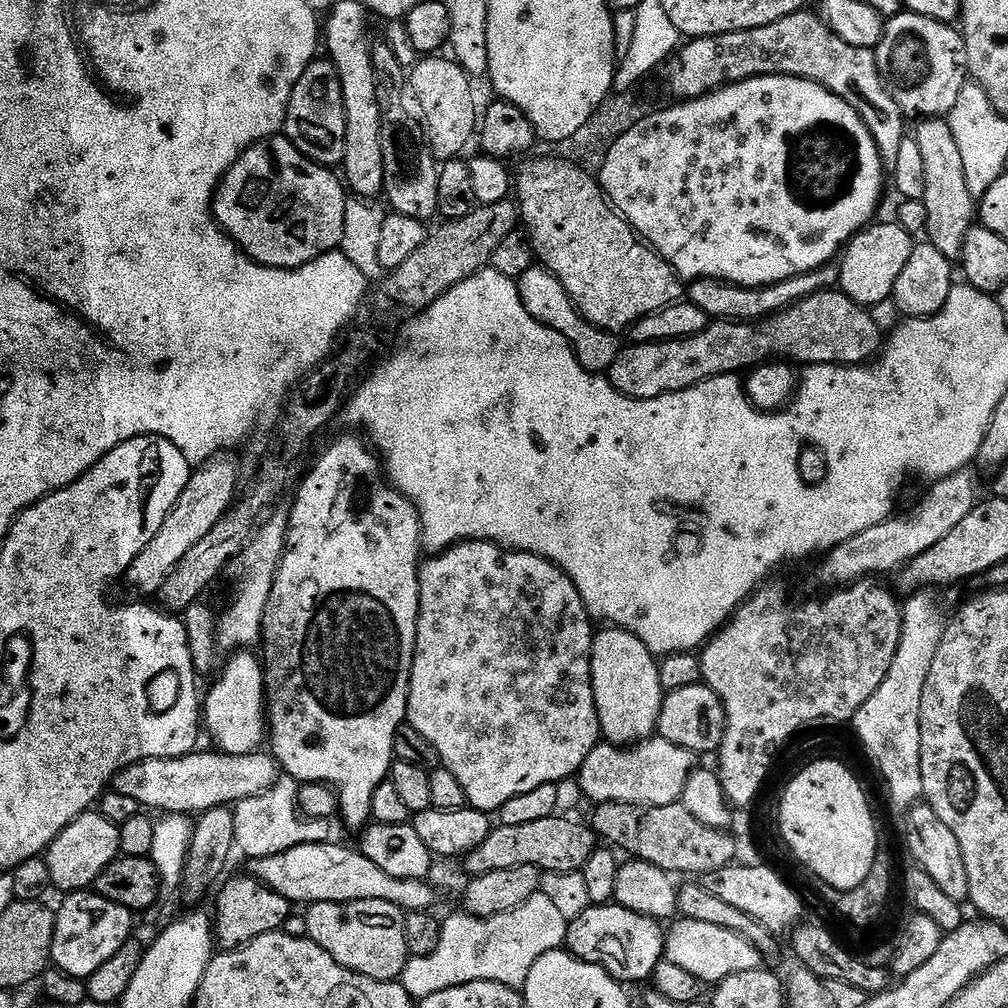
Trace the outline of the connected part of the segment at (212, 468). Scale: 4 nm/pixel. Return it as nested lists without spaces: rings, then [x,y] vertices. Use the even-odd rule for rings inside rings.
[[[213,458],[207,464],[201,464],[193,471],[186,482],[186,490],[182,490],[182,498],[159,521],[155,532],[149,535],[146,543],[141,547],[138,558],[130,562],[126,573],[126,581],[137,592],[137,597],[155,597],[166,586],[166,578],[174,574],[174,566],[182,562],[182,558],[195,544],[202,542],[214,526],[227,514],[237,499],[236,492],[236,464],[225,458]]]

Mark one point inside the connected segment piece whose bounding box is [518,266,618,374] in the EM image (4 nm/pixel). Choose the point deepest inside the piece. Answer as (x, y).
(545, 298)

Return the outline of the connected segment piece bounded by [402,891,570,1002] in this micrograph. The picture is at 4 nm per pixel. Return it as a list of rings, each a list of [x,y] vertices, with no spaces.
[[[542,891],[535,892],[522,907],[497,916],[459,915],[443,921],[442,938],[434,954],[413,956],[405,966],[402,983],[413,1000],[419,1002],[442,990],[479,980],[523,989],[534,962],[538,962],[542,954],[563,949],[568,938],[570,921],[562,918],[554,902]]]

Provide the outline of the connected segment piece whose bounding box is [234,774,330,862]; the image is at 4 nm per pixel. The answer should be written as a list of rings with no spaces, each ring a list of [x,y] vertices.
[[[281,775],[276,787],[263,796],[239,800],[234,805],[234,838],[236,848],[252,862],[270,855],[282,854],[292,847],[308,843],[322,843],[329,839],[329,821],[310,820],[300,810],[300,784],[294,777]]]

